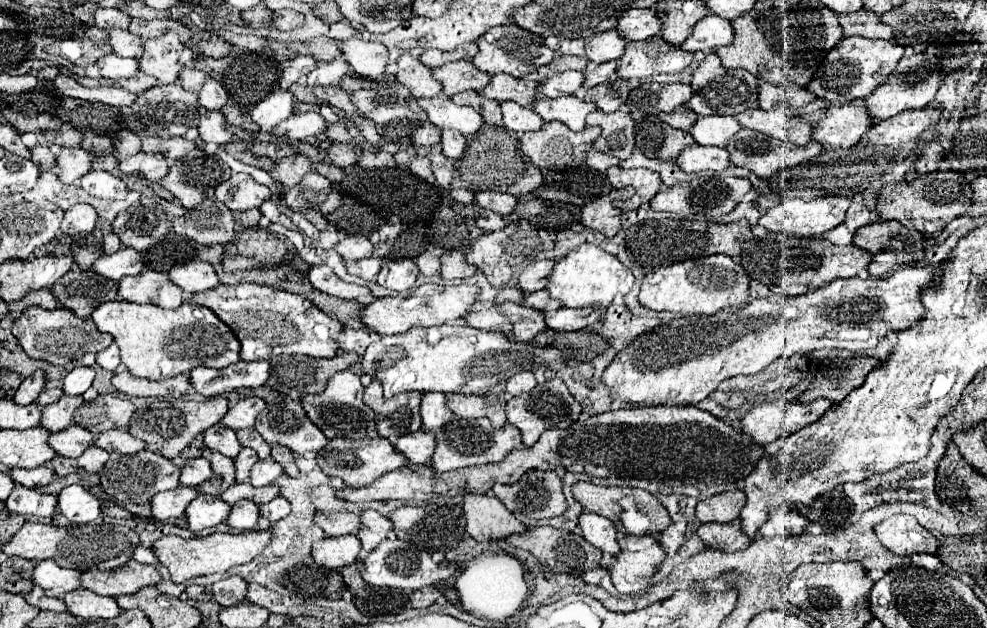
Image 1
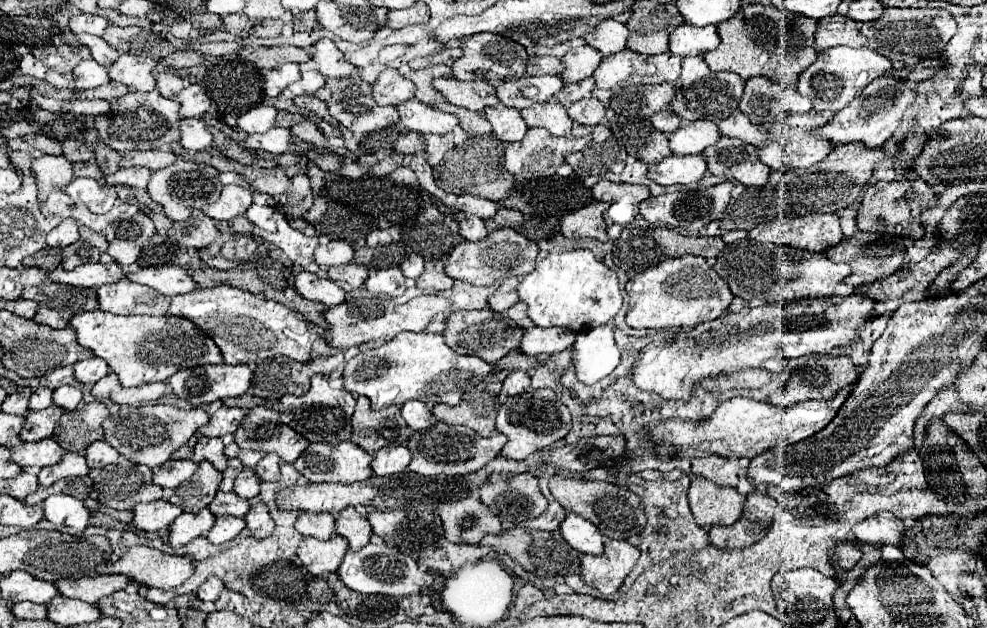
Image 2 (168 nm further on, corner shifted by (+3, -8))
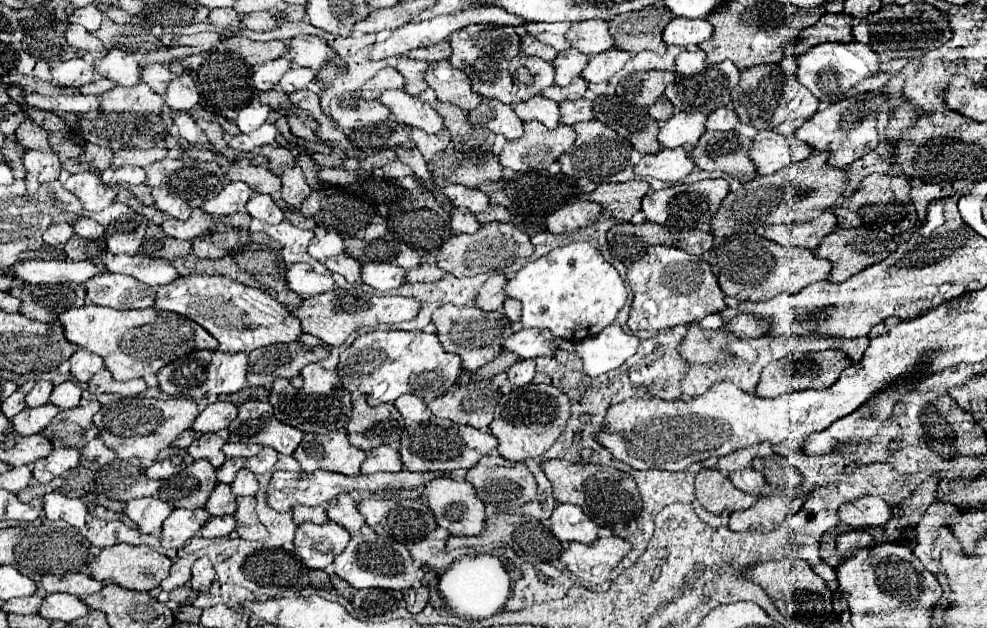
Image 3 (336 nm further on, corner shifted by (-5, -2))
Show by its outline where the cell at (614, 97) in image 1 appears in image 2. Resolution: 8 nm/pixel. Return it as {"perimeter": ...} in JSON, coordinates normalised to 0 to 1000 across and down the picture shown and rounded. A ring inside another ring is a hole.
{"perimeter":[[[592,156],[592,159],[586,159],[582,162],[578,172],[575,172],[575,185],[586,194],[586,197],[592,197],[592,201],[602,201],[602,197],[608,197],[612,191],[612,169],[608,166],[608,159],[604,156]]]}

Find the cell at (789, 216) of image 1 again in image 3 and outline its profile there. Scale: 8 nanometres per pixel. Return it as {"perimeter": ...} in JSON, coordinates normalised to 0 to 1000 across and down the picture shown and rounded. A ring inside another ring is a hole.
{"perimeter":[[[835,334],[825,350],[802,354],[802,357],[780,357],[780,360],[768,363],[768,369],[770,376],[794,392],[811,392],[811,395],[827,398],[829,389],[847,363],[849,363],[847,341],[841,334]]]}

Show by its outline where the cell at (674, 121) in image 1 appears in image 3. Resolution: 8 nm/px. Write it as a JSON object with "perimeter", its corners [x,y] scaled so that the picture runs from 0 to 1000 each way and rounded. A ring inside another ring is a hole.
{"perimeter":[[[671,153],[663,169],[657,172],[657,178],[659,178],[659,185],[661,185],[663,191],[673,194],[673,191],[677,191],[677,188],[683,182],[683,169],[681,169],[681,166]]]}

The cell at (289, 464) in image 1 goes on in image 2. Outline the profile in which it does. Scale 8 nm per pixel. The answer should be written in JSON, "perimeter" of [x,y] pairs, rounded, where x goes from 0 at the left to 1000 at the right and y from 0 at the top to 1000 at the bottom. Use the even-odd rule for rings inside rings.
{"perimeter":[[[267,723],[267,729],[259,739],[257,745],[259,758],[263,764],[282,764],[282,752],[284,752],[284,729],[280,723]]]}

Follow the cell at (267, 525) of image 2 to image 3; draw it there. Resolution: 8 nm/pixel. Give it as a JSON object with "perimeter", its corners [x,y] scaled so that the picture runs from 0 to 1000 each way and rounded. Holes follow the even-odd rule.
{"perimeter":[[[245,790],[245,793],[241,793],[241,812],[239,812],[237,822],[241,828],[239,847],[247,860],[265,860],[265,857],[272,857],[270,838],[261,828],[257,790]]]}

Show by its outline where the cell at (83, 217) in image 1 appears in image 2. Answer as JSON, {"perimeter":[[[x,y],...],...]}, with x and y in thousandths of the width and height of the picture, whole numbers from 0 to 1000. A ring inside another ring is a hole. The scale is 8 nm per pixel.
{"perimeter":[[[67,347],[63,350],[61,360],[57,360],[55,366],[49,369],[47,376],[47,389],[53,392],[53,395],[65,395],[65,392],[71,392],[79,382],[79,357],[75,347]]]}

